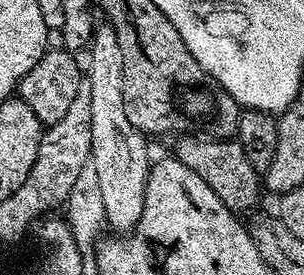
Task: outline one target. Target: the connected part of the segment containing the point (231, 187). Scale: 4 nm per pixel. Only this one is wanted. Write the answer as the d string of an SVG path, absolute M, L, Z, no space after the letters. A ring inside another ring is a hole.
M181 135L176 138L176 141L177 160L191 167L191 171L195 171L195 175L199 175L203 183L207 183L207 187L211 187L211 191L215 191L215 195L219 195L219 199L223 199L223 203L234 213L244 214L244 209L251 208L256 203L257 196L263 193L262 178L255 171L255 167L251 167L243 147L236 139Z

